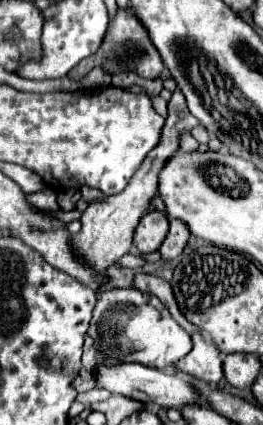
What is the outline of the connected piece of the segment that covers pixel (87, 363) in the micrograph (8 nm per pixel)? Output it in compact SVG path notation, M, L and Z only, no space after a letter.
M84 336L84 354L82 354L82 366L88 374L92 374L92 368L96 368L96 358L94 358L94 342L90 336Z

